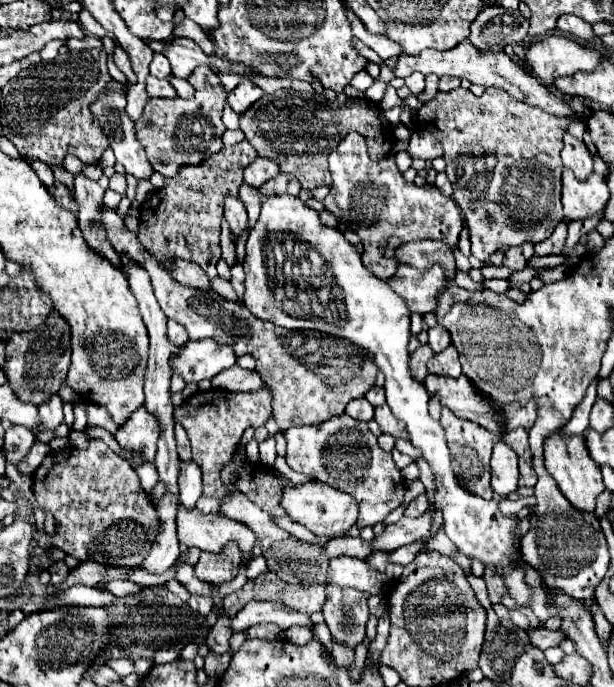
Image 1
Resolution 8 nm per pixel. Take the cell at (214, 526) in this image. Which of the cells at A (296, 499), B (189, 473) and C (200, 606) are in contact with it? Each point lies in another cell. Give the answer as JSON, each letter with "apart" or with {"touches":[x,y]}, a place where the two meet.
{"A":"apart","B":{"touches":[185,505]},"C":"apart"}

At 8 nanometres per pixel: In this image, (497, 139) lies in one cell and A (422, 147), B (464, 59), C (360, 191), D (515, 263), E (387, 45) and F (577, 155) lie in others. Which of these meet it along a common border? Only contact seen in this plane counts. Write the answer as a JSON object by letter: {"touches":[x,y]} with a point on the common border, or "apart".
{"A":{"touches":[433,137]},"B":{"touches":[529,103]},"C":{"touches":[458,208]},"D":{"touches":[511,246]},"E":"apart","F":{"touches":[560,150]}}

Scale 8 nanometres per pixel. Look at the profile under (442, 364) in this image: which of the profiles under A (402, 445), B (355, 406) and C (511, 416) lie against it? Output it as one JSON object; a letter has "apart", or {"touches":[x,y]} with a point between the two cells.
{"A":"apart","B":"apart","C":{"touches":[445,375]}}

